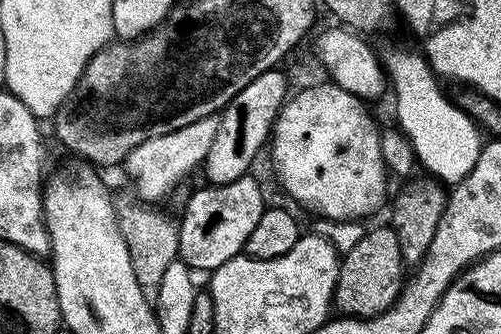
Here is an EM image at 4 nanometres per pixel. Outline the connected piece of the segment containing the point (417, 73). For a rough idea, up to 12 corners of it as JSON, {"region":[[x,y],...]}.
{"region":[[422,52],[381,64],[398,128],[418,164],[458,183],[479,158],[480,126],[439,90]]}

